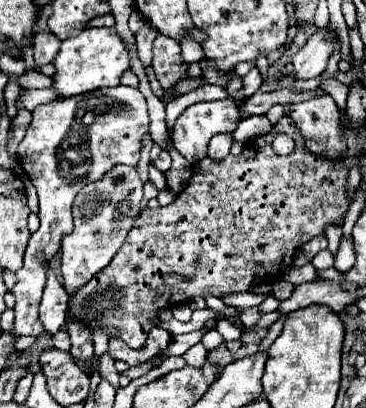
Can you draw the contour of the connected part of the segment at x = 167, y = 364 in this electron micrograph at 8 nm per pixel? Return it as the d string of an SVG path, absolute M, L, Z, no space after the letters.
M171 356L171 358L167 358L167 360L163 360L159 366L155 366L149 374L141 376L141 380L143 380L143 384L147 384L147 382L159 378L161 374L167 374L167 372L171 372L171 370L175 370L175 368L183 368L183 366L185 366L185 362L181 360L181 356Z

